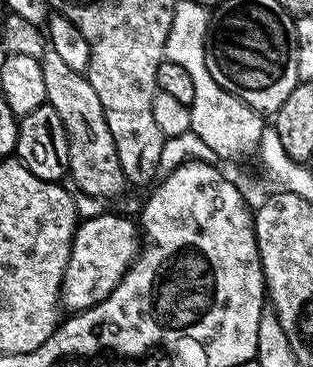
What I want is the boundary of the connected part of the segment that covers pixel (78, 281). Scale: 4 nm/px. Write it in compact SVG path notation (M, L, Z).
M113 213L83 220L72 238L72 256L64 274L62 288L63 306L73 307L71 310L79 313L104 300L120 284L141 247L142 239L133 220L131 223Z

